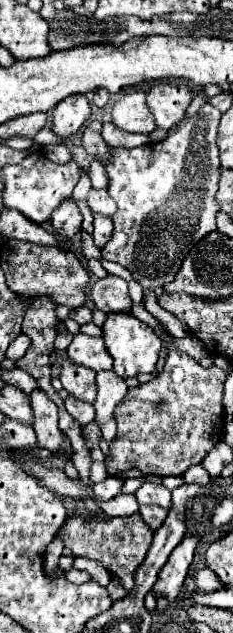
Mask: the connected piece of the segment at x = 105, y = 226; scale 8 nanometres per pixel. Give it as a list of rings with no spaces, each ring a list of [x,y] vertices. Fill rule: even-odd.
[[[94,215],[94,233],[92,233],[92,237],[94,237],[94,245],[98,249],[102,249],[106,245],[106,241],[112,235],[112,229],[114,229],[114,225],[112,225],[112,219],[110,217]]]

